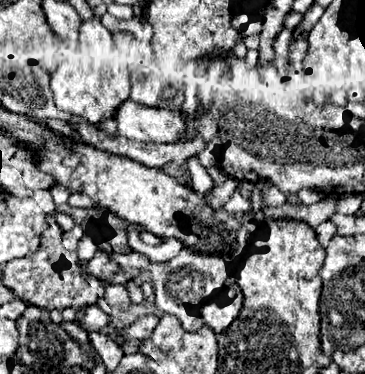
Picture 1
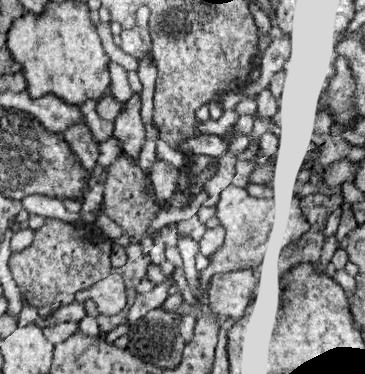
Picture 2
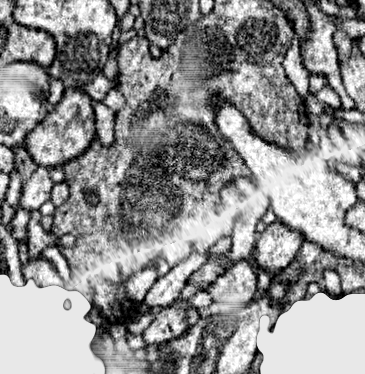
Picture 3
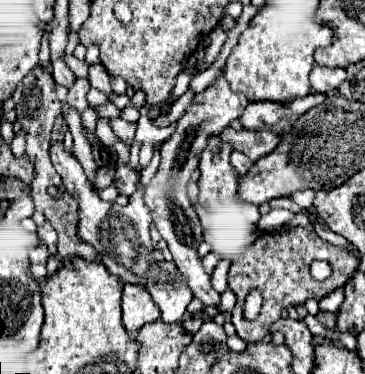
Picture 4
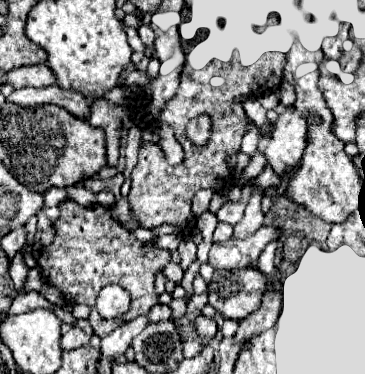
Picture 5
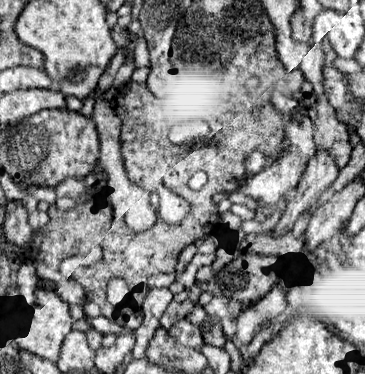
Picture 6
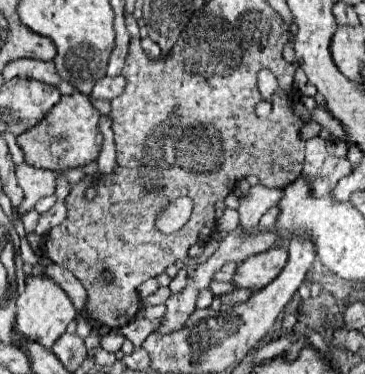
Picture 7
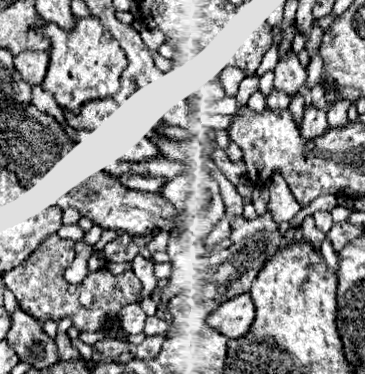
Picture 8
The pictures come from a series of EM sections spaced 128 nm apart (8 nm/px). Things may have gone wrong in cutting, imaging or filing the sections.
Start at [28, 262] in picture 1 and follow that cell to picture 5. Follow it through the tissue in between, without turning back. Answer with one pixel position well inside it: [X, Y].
[91, 249]

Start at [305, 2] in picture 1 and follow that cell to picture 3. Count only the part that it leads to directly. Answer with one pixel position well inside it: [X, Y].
[361, 84]

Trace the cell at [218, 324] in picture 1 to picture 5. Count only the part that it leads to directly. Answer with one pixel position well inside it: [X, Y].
[234, 294]

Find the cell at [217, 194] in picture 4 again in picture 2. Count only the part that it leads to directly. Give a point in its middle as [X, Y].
[129, 131]

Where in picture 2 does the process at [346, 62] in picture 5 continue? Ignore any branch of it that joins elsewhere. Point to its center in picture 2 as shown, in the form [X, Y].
[340, 96]

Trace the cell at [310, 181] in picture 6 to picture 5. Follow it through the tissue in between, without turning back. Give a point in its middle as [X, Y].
[236, 254]

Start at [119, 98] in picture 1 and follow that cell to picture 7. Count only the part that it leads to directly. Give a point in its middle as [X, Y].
[73, 11]

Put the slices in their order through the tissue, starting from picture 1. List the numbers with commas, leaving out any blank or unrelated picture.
1, 8, 4, 2, 5, 6, 7, 3

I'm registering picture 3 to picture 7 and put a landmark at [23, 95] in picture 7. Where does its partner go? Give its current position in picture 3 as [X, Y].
[18, 98]

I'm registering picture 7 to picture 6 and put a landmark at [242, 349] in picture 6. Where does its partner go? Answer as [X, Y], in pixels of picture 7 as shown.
[235, 355]

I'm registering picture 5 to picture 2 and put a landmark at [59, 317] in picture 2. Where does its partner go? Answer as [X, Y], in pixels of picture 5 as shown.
[66, 326]

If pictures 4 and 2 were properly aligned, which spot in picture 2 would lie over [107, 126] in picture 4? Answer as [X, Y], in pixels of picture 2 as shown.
[230, 131]

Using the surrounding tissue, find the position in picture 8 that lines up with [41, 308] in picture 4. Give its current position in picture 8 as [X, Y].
[337, 318]

